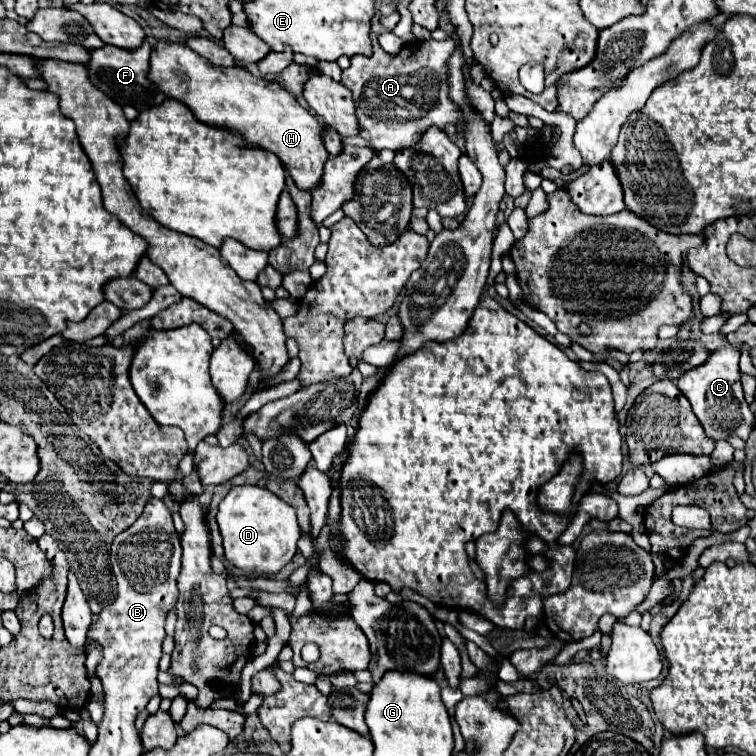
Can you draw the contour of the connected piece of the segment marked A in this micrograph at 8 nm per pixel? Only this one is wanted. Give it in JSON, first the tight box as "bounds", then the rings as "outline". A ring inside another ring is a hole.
{"bounds":[340,34,464,150],"outline":[[[372,34],[372,44],[374,54],[370,58],[354,56],[340,80],[352,90],[362,138],[370,140],[378,150],[404,150],[414,148],[422,134],[432,126],[444,130],[448,124],[464,124],[458,104],[448,94],[448,60],[454,52],[454,40],[414,40],[414,44],[406,44],[398,56],[386,54],[378,46],[376,34]]]}

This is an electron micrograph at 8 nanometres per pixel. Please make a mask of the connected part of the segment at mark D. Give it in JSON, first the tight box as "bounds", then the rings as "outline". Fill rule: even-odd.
{"bounds":[216,486,300,574],"outline":[[[234,486],[220,502],[216,520],[224,540],[224,552],[228,562],[244,574],[276,574],[296,554],[296,542],[300,538],[296,512],[268,488]]]}

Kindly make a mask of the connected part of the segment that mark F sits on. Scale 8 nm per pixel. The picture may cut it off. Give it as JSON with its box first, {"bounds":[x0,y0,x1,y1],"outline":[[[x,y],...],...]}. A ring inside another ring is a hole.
{"bounds":[88,40,166,112],"outline":[[[148,40],[136,50],[124,50],[124,48],[114,48],[114,46],[104,46],[104,48],[92,50],[92,60],[88,64],[90,80],[94,82],[94,86],[98,90],[102,90],[106,96],[110,96],[120,106],[130,104],[138,112],[158,106],[166,100],[166,94],[158,86],[154,86],[154,82],[148,78],[150,52],[152,52],[152,46]]]}

